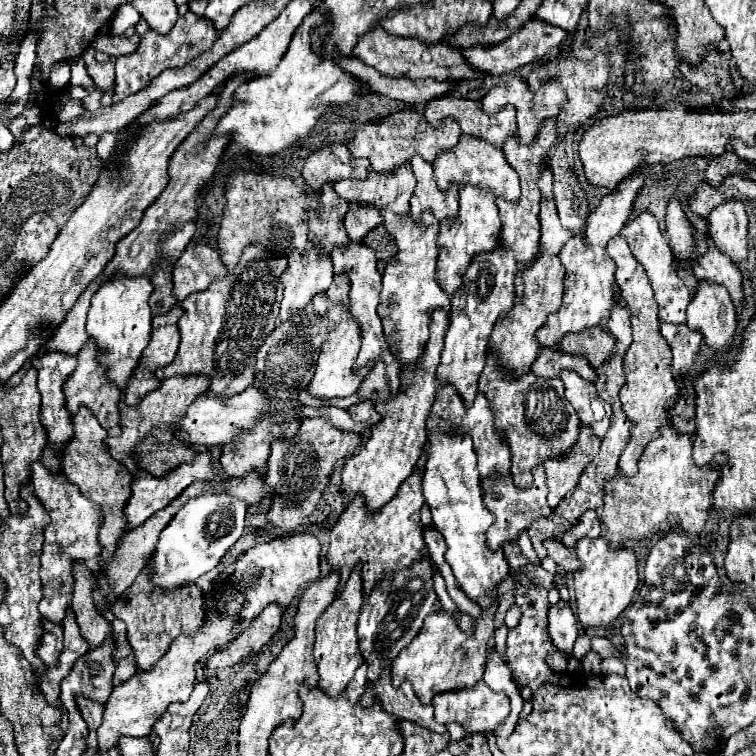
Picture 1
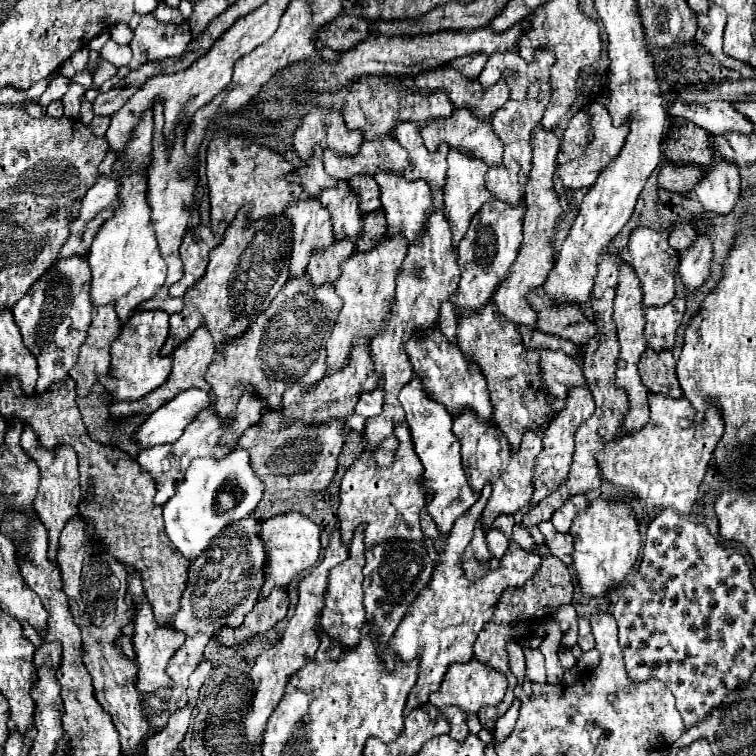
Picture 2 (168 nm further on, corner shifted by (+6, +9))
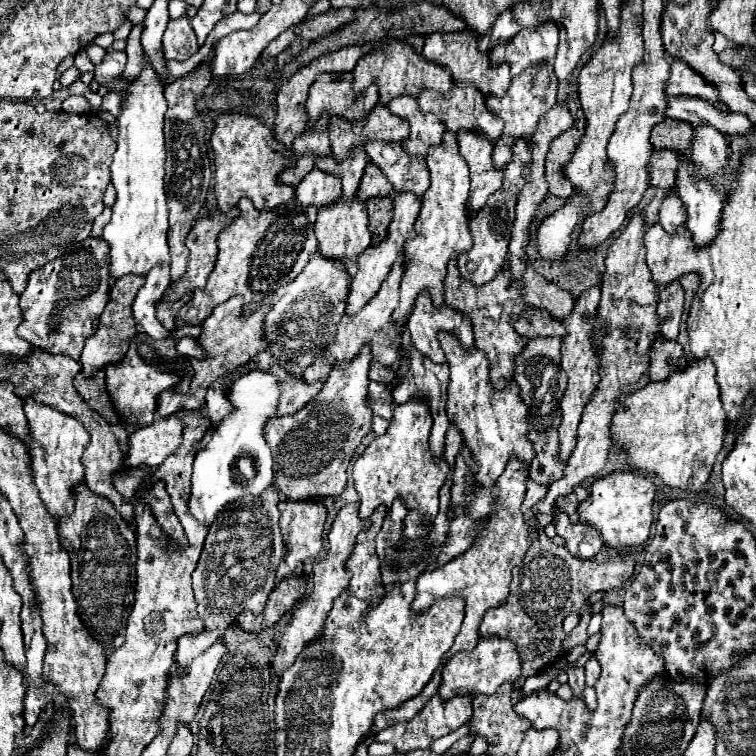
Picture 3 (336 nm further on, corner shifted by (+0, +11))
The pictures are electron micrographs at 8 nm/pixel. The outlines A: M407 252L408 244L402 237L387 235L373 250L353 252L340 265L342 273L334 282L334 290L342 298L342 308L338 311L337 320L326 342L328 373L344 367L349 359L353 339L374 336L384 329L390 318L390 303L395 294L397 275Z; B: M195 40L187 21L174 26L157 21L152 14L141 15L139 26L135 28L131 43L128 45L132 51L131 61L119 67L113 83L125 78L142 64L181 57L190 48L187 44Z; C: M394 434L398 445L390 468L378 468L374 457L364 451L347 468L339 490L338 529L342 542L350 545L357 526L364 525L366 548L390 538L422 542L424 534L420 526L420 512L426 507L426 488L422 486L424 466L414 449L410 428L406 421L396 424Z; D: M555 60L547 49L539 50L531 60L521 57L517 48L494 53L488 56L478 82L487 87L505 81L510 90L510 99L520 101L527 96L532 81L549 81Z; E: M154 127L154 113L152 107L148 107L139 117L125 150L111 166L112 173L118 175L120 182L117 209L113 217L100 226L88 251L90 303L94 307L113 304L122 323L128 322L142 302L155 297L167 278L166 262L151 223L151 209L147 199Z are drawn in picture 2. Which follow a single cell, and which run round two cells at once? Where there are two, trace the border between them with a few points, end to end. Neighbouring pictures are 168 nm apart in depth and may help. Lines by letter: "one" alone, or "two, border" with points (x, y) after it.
A: one
B: one
C: one
D: one
E: one

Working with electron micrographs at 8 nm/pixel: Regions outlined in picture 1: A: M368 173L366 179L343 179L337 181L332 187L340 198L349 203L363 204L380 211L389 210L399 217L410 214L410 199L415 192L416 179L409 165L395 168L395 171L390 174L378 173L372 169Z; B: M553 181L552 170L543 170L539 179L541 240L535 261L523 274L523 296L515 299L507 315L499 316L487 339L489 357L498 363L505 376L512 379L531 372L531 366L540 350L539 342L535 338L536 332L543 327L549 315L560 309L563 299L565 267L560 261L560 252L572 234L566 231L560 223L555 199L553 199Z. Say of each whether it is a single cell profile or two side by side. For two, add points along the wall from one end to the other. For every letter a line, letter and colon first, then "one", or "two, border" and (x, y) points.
A: one
B: one

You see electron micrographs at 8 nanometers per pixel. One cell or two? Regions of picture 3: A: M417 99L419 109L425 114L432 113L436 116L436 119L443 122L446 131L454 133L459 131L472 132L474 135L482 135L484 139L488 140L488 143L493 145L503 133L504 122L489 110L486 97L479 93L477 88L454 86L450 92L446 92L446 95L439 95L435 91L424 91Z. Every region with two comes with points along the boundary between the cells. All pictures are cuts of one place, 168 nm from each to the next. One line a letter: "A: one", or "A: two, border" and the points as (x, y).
A: one

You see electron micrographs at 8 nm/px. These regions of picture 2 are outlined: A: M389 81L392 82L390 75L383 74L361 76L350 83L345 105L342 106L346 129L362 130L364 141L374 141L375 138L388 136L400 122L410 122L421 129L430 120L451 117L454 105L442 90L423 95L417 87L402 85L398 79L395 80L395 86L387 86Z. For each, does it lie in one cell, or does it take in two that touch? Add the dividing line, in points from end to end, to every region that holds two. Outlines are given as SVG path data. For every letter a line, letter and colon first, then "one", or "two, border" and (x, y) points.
A: one

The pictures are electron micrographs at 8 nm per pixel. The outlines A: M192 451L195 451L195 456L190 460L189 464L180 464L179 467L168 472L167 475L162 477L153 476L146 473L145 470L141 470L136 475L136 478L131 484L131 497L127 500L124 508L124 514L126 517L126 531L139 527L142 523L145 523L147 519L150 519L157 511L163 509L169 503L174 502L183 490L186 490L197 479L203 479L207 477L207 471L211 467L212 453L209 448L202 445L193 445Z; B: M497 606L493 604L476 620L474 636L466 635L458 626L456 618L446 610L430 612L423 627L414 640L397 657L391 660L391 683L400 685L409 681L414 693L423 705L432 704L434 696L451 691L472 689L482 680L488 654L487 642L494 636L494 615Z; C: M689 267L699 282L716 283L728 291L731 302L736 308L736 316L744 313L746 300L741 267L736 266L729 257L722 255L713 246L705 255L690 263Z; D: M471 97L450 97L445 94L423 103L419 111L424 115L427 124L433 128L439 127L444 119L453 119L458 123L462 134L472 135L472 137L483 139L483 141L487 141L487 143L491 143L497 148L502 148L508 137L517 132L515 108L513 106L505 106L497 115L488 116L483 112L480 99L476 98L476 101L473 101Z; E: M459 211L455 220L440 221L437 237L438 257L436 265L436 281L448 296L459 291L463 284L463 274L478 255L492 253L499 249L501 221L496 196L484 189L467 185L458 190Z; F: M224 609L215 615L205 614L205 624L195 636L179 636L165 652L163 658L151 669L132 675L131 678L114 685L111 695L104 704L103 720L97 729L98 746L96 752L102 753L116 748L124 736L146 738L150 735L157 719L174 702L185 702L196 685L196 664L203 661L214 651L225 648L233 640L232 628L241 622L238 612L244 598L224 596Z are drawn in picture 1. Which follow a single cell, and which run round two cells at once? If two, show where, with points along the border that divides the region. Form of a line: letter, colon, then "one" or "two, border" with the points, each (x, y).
A: one
B: one
C: one
D: one
E: one
F: one

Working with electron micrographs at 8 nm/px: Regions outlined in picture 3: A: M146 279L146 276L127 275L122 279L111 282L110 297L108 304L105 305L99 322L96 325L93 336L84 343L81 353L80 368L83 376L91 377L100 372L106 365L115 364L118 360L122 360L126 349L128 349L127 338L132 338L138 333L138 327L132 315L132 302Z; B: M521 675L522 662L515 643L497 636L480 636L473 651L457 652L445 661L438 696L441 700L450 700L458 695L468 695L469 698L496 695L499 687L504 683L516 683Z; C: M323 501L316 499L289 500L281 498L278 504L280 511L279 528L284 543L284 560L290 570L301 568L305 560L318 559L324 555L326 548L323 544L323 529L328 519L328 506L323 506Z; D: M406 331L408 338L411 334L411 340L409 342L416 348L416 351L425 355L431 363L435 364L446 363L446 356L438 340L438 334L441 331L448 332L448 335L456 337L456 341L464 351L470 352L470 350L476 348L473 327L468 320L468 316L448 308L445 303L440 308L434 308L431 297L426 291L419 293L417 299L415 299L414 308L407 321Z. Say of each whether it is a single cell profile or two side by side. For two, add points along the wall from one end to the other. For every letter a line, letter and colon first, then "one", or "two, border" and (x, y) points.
A: one
B: one
C: one
D: one

